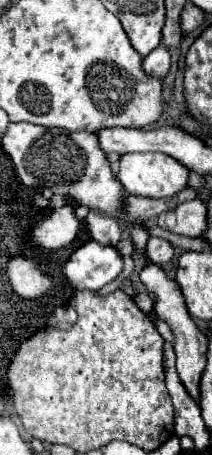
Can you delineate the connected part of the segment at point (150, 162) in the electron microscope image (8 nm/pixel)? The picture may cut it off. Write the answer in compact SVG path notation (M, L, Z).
M126 153L120 159L118 179L122 181L124 189L130 195L150 197L150 199L174 197L184 187L188 187L188 177L190 177L190 171L182 163L178 163L174 157L164 153Z

